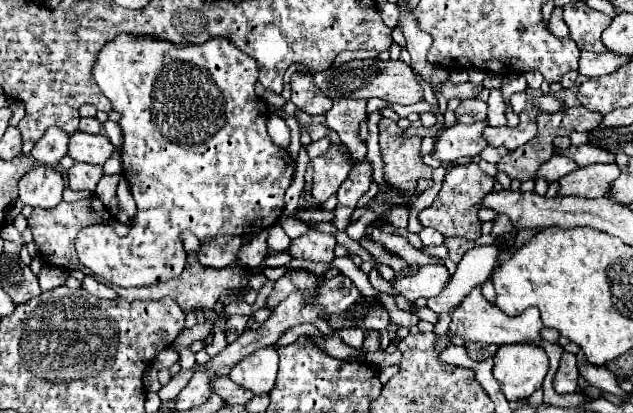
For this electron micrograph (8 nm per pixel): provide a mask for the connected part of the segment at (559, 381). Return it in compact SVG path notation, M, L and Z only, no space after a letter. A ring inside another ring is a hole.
M564 353L554 377L554 389L558 393L574 393L578 385L578 363L572 353Z

